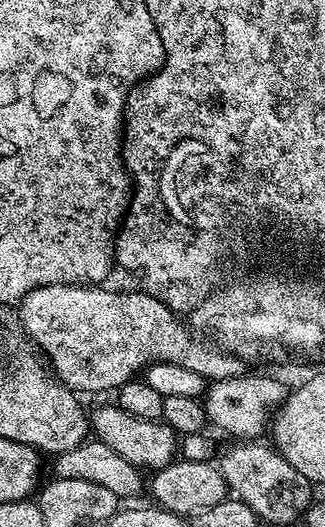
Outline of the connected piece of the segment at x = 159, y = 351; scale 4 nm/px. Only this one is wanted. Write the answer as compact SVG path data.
M55 283L34 289L32 303L36 303L36 311L44 311L44 315L36 315L36 319L28 315L28 326L24 330L28 332L33 344L46 356L56 378L75 393L108 391L111 387L119 389L137 374L135 371L139 367L140 371L154 363L180 365L201 374L207 381L238 378L246 371L244 359L237 355L224 354L223 351L205 342L203 338L198 337L198 340L195 340L192 337L193 332L179 314L140 289L114 292L104 285Z

